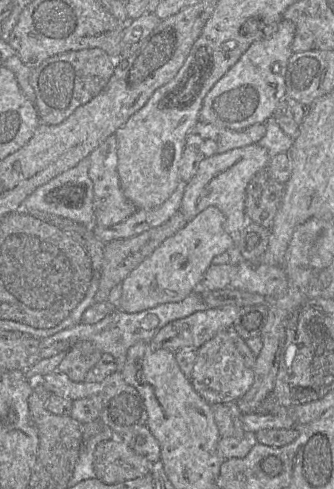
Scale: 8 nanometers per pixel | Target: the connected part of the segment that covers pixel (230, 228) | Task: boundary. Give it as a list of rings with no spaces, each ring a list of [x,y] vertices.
[[[258,143],[205,157],[196,175],[185,185],[181,205],[185,220],[189,222],[207,207],[215,206],[225,216],[225,230],[238,246],[238,232],[247,223],[245,215],[247,185],[257,172],[267,168],[269,161],[267,150]]]

